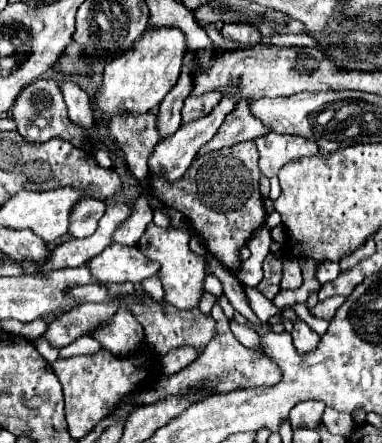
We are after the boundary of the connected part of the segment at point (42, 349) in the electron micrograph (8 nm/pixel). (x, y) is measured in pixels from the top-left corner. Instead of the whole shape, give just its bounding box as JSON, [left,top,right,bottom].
[32,337,60,363]

